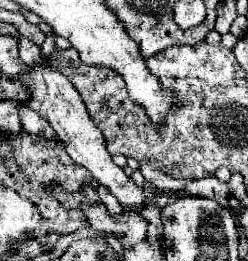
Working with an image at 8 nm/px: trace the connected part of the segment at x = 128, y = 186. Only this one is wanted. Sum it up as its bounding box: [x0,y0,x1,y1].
[20,63,146,213]

